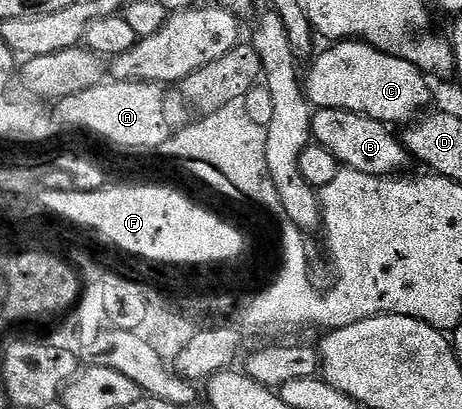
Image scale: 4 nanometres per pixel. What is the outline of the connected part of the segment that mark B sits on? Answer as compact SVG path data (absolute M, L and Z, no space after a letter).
M319 109L312 117L312 138L321 143L347 170L366 173L367 175L395 176L410 163L410 156L403 142L391 126L379 123L358 113L346 109Z

